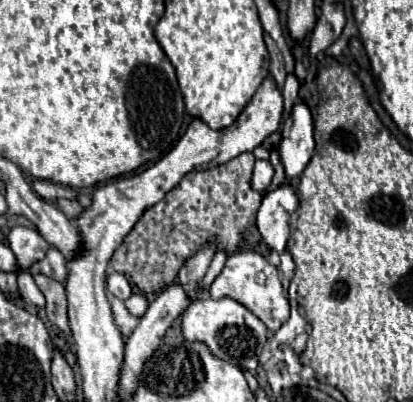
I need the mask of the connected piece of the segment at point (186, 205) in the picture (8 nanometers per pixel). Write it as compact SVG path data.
M246 152L212 170L188 172L178 186L142 214L114 252L110 266L130 276L144 294L156 294L174 284L186 258L206 242L218 242L218 250L228 252L228 256L238 248L258 246L262 238L256 230L256 210L262 194L250 188L254 160L254 154Z

